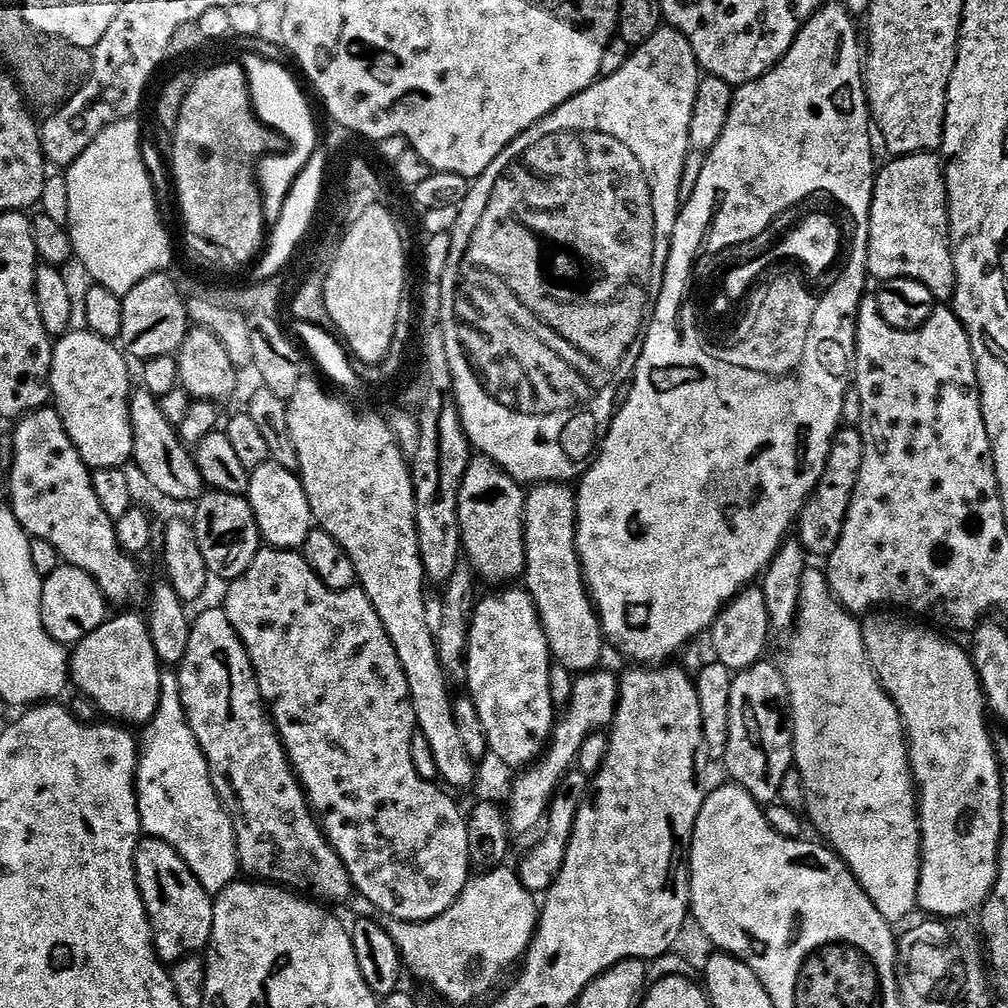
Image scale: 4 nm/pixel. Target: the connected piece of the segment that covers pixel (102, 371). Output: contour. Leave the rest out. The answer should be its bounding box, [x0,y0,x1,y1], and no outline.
[51,330,134,469]

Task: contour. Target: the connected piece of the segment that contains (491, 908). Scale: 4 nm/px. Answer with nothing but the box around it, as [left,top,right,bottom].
[387,866,540,1004]

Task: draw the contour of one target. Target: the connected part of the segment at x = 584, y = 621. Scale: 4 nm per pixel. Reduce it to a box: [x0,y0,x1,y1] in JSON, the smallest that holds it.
[522,483,606,674]

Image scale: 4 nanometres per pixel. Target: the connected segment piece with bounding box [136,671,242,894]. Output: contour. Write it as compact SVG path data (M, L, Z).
M165 671L163 675L161 675L160 701L158 702L156 717L153 718L150 725L150 731L152 731L152 741L150 741L148 745L146 743L143 745L140 753L140 764L136 767L136 797L138 798L140 806L140 825L149 837L166 842L174 850L178 850L178 854L190 866L190 870L198 878L198 882L202 882L204 889L207 892L218 894L222 890L226 890L232 884L237 883L239 876L236 875L241 875L242 872L240 866L240 853L236 844L236 825L224 801L221 800L219 792L217 792L216 788L212 784L212 771L208 768L208 759L205 758L204 752L200 749L198 738L194 738L194 730L188 724L188 711L184 709L182 694L180 693L180 682L175 671Z

